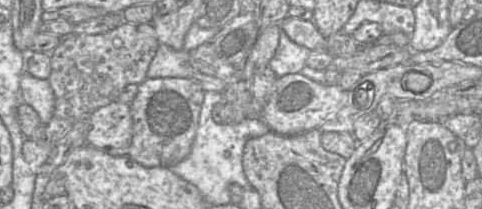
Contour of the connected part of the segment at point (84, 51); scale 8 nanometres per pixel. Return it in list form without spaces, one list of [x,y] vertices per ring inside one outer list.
[[[122,22],[103,34],[72,34],[61,40],[50,53],[51,73],[47,79],[55,96],[53,116],[45,125],[43,139],[26,139],[22,144],[23,157],[35,178],[39,168],[47,162],[54,145],[78,120],[86,119],[97,108],[115,101],[127,85],[139,85],[147,78],[149,65],[159,45],[151,23]]]

